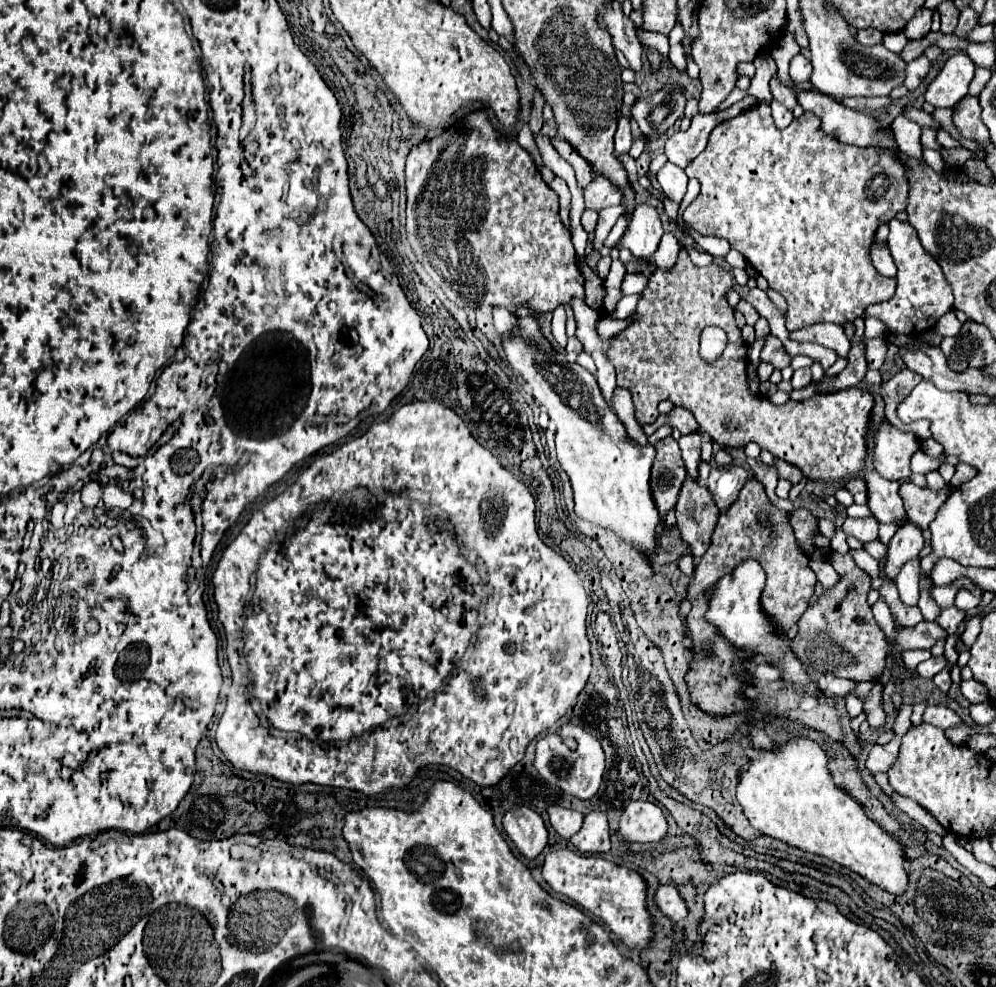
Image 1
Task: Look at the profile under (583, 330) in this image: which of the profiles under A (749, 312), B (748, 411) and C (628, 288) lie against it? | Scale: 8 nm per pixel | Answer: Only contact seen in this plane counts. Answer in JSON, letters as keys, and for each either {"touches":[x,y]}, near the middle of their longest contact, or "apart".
{"A":"apart","B":{"touches":[611,364]},"C":"apart"}

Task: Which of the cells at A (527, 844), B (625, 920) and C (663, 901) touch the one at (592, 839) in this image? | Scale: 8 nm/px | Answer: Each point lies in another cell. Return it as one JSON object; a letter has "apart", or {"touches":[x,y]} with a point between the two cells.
{"A":"apart","B":{"touches":[586,853]},"C":"apart"}

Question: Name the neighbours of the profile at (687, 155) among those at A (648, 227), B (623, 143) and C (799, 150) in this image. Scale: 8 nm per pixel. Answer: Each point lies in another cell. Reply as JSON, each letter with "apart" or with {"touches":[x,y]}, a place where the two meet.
{"A":"apart","B":"apart","C":{"touches":[716,126]}}

